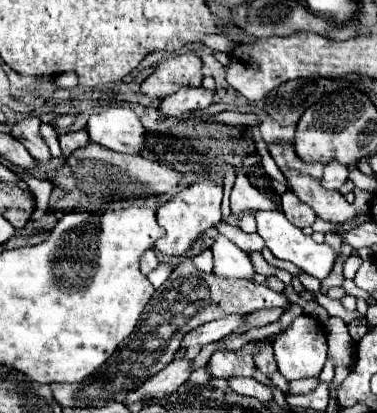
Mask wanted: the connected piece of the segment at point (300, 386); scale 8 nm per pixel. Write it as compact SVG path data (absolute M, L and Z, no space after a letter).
M301 379L301 381L289 381L289 395L305 395L315 389L319 379Z

